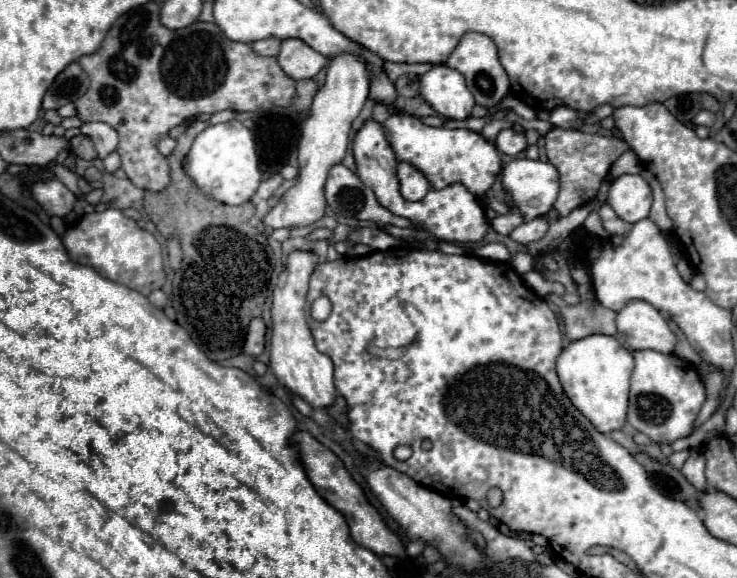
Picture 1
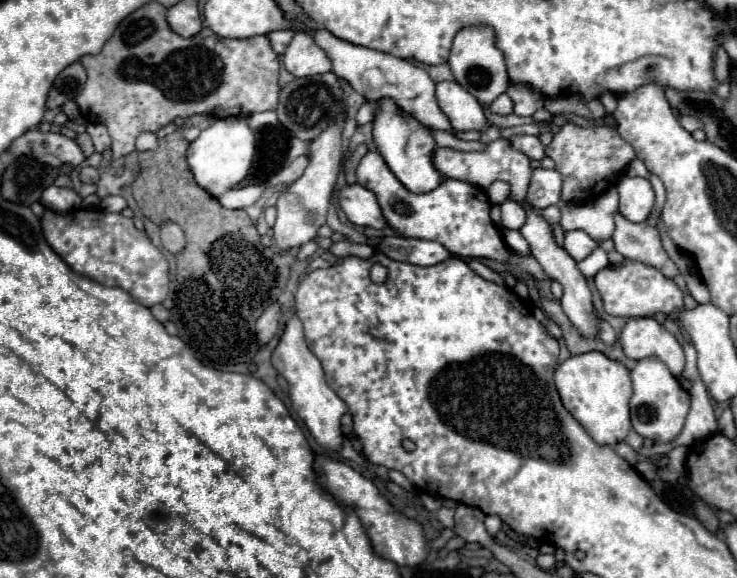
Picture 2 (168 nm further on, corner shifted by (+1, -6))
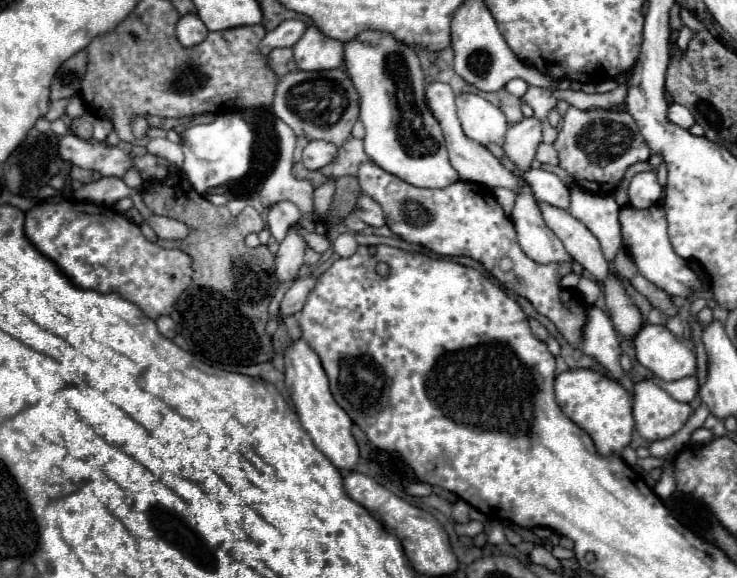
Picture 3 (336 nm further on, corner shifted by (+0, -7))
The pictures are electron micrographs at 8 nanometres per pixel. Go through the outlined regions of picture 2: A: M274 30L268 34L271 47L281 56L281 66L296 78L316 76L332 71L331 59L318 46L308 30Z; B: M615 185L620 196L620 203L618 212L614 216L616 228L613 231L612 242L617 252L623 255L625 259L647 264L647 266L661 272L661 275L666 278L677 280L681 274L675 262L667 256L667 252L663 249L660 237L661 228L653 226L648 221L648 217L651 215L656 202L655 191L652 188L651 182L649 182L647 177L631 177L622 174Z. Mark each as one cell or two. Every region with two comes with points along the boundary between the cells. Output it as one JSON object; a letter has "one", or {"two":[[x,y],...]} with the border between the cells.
{"A":{"two":[[296,30],[288,43],[282,55]]},"B":{"two":[[618,212],[630,221],[647,220]]}}

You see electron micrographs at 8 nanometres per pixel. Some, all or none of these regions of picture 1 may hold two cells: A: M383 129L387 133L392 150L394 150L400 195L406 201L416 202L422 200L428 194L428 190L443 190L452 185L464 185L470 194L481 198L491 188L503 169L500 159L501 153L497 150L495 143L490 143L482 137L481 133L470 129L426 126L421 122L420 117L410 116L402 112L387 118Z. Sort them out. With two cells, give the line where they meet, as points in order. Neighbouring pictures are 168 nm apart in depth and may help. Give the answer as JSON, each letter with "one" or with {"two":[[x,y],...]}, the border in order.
{"A":{"two":[[397,163],[403,161],[411,164],[422,174],[431,188]]}}

